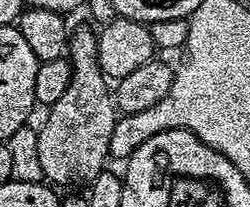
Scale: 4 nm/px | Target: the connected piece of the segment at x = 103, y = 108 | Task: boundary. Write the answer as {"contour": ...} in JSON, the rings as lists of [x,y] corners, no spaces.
{"contour":[[[79,26],[76,30],[74,27],[67,40],[65,57],[71,63],[69,88],[65,88],[61,100],[46,111],[43,131],[35,142],[35,154],[43,169],[42,177],[48,183],[56,187],[79,188],[82,182],[83,185],[90,184],[98,174],[104,173],[106,166],[103,165],[109,162],[117,111],[109,79],[97,60],[96,31],[87,26]]]}

